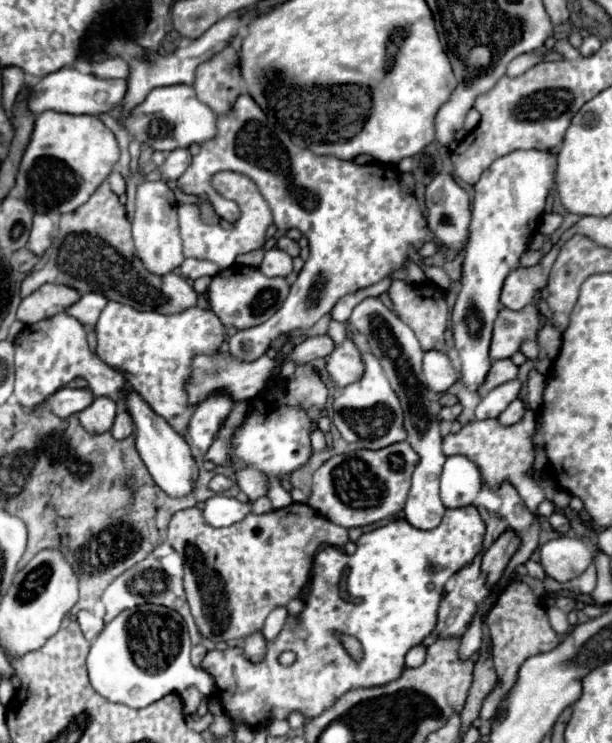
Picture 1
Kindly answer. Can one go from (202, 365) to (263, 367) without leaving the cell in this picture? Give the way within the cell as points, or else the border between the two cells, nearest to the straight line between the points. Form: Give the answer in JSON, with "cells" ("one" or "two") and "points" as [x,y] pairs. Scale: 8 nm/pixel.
{"cells":"one","points":[[233,367]]}

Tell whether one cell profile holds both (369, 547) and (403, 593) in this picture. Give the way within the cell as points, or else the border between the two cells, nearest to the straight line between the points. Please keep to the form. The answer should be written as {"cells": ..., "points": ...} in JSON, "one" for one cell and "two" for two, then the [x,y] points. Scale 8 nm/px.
{"cells":"one","points":[[372,558],[389,571]]}

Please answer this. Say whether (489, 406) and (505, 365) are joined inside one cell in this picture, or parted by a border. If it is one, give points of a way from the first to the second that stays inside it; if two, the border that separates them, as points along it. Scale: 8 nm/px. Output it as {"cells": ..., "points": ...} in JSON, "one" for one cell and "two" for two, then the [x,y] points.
{"cells":"two","points":[[483,392],[490,392],[491,390],[497,388],[497,386],[501,386],[501,384],[505,384],[505,382],[511,382],[511,380],[516,379]]}

